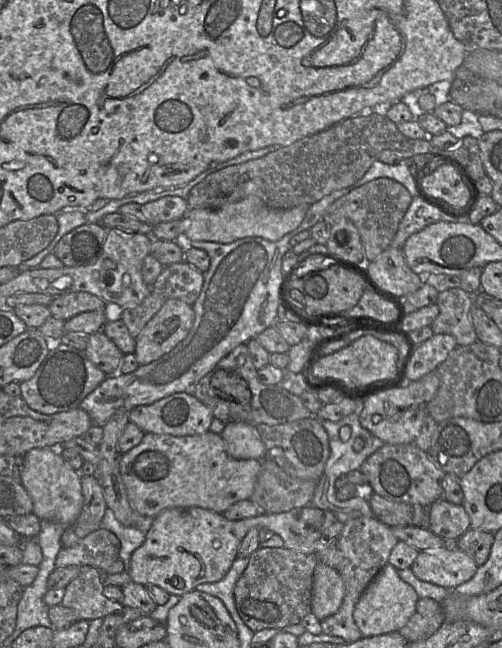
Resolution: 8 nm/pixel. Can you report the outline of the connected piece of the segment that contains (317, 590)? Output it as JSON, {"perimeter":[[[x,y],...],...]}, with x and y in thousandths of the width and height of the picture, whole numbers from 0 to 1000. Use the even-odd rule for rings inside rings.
{"perimeter":[[[633,869],[624,886],[620,944],[641,958],[667,948],[685,924],[687,903],[661,875]]]}

